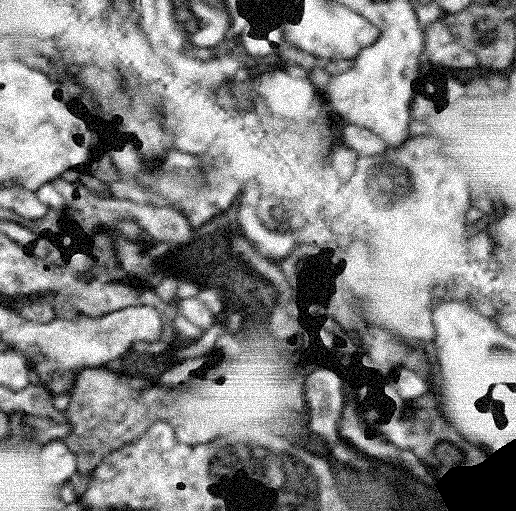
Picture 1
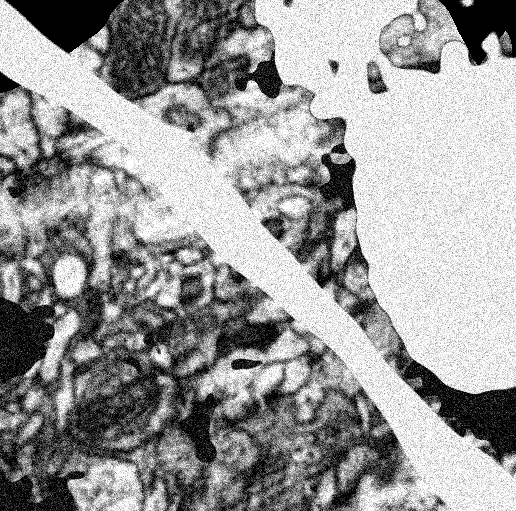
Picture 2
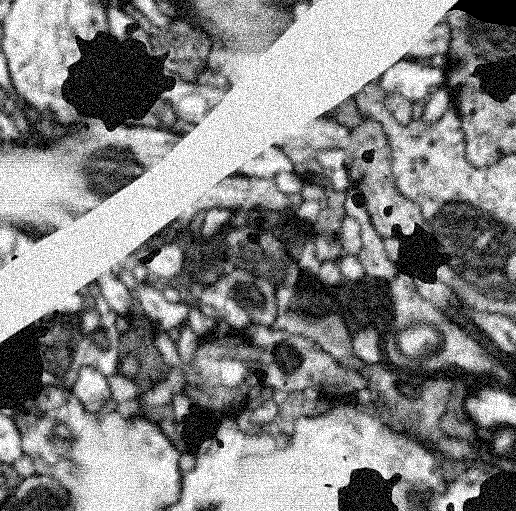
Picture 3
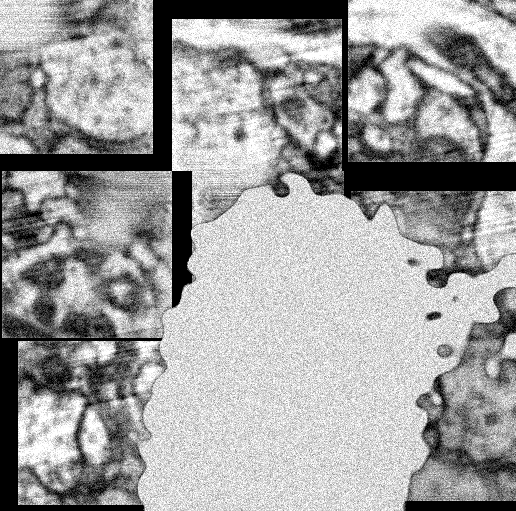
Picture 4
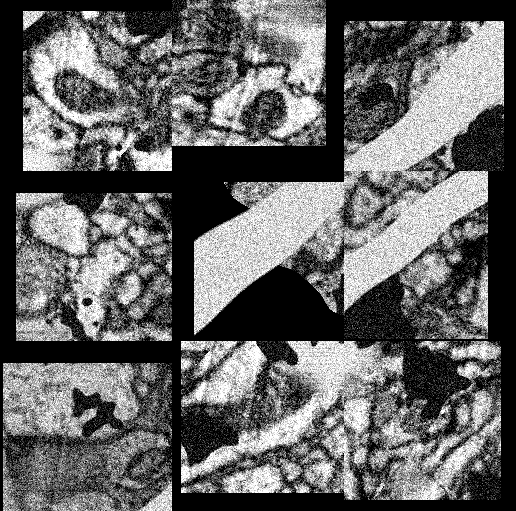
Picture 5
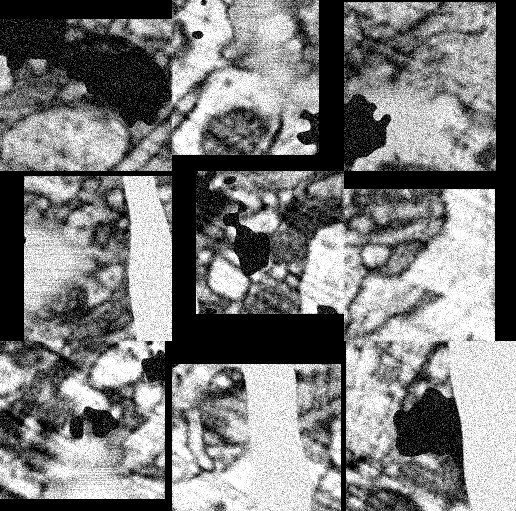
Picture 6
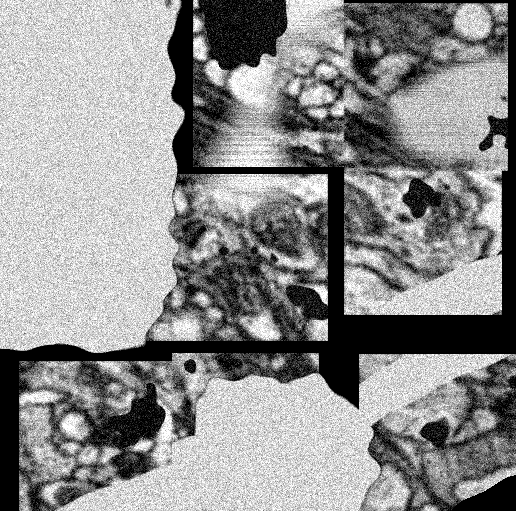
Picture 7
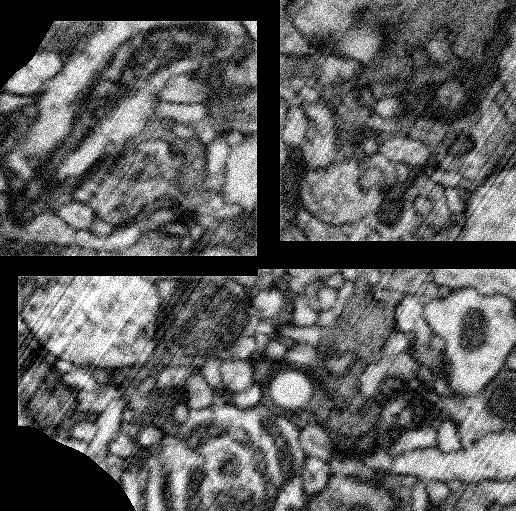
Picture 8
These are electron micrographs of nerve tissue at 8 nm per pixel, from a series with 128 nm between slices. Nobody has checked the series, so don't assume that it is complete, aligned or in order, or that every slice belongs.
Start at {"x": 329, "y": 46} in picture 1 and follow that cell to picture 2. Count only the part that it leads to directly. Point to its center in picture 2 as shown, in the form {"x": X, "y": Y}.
{"x": 14, "y": 138}

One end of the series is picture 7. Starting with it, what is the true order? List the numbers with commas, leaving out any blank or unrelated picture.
7, 6, 4, 5, 8, 2, 3, 1

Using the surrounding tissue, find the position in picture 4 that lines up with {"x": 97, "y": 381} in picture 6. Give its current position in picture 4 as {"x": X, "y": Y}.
{"x": 135, "y": 372}

